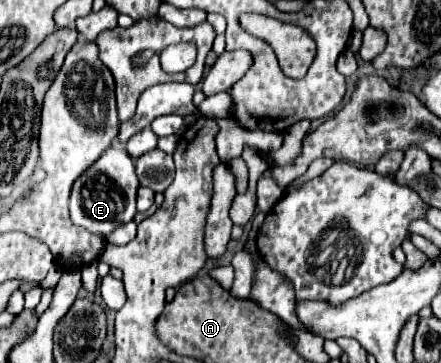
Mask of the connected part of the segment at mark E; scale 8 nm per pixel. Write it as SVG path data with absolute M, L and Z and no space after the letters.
M109 147L81 179L73 185L71 195L71 221L75 225L81 225L89 231L97 231L99 235L109 237L111 231L115 231L119 225L127 223L135 215L135 193L137 193L139 181L135 175L135 163L129 157L129 153L121 147Z

